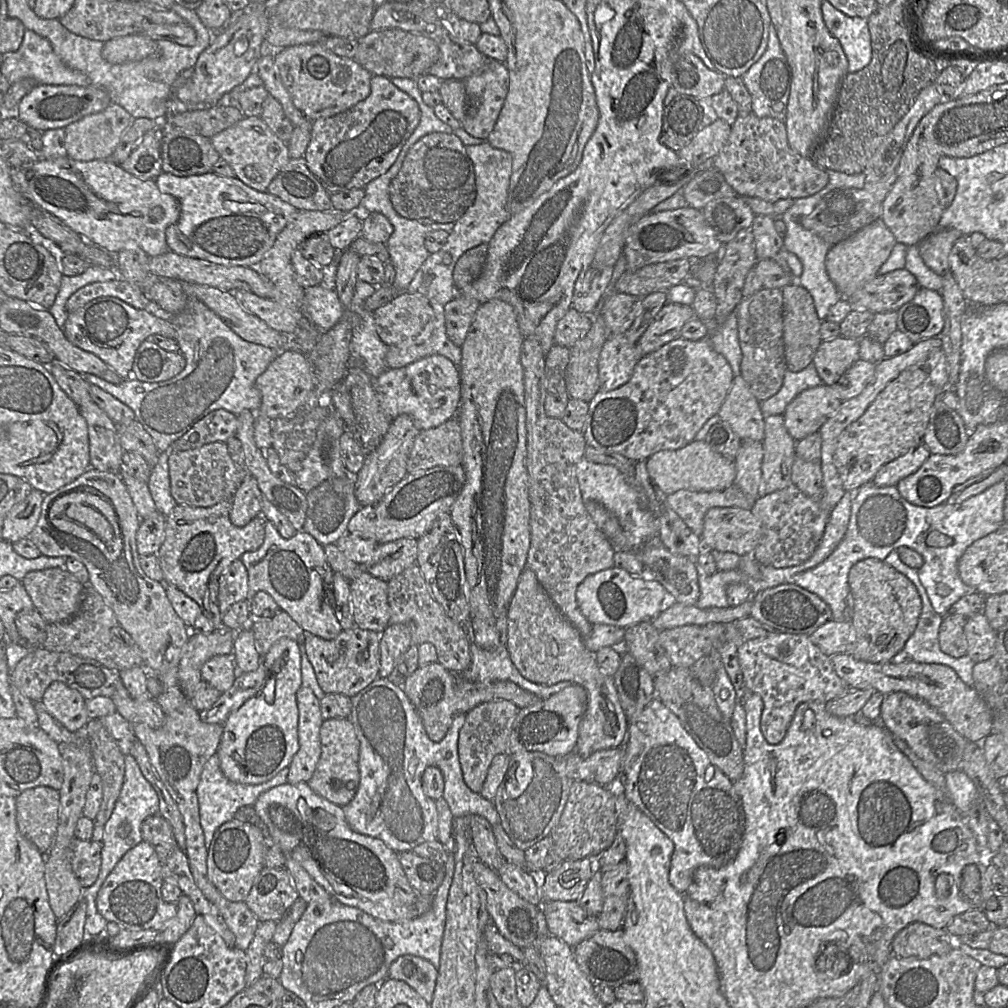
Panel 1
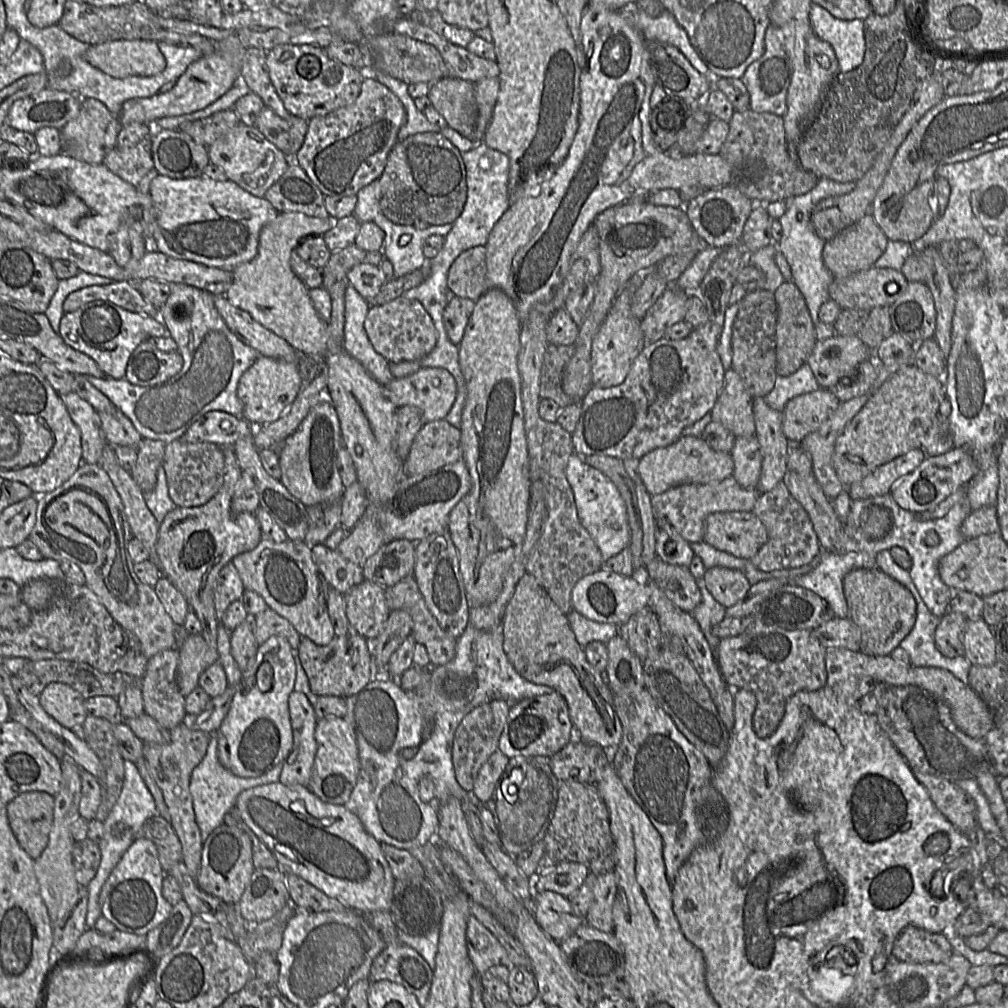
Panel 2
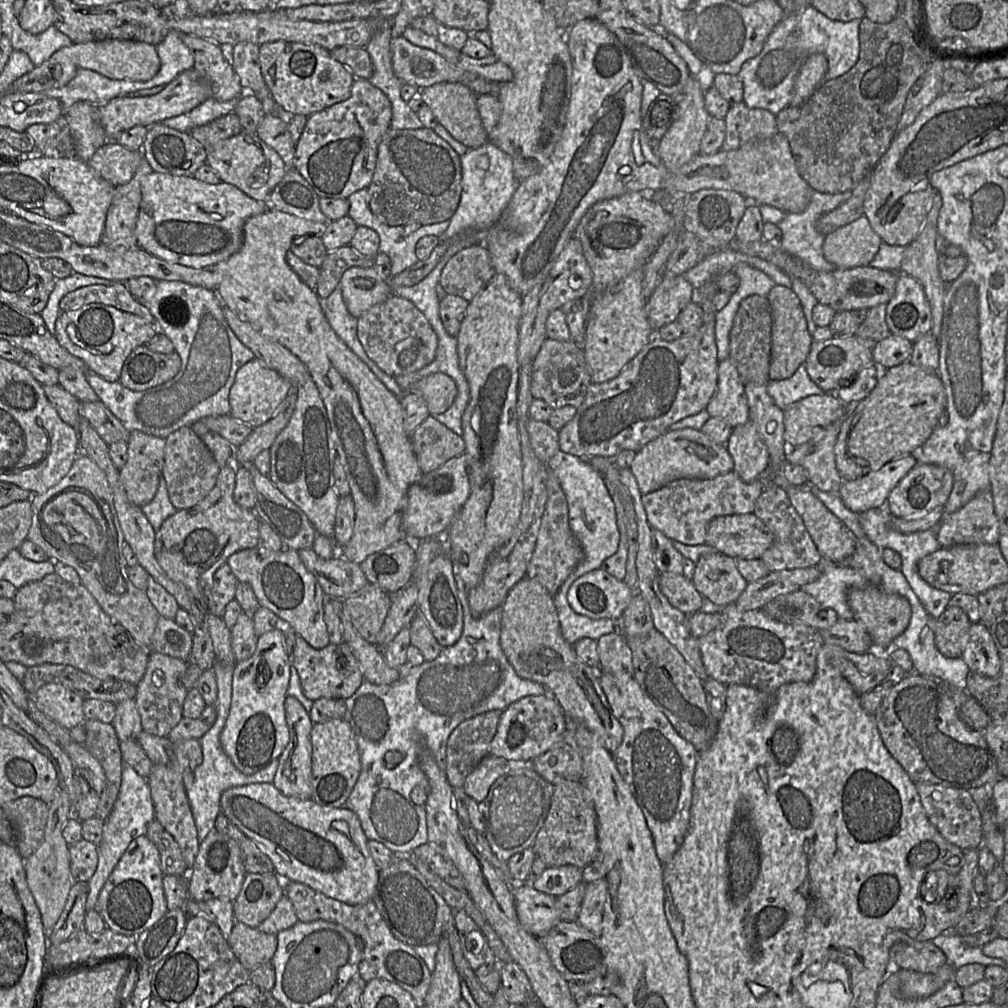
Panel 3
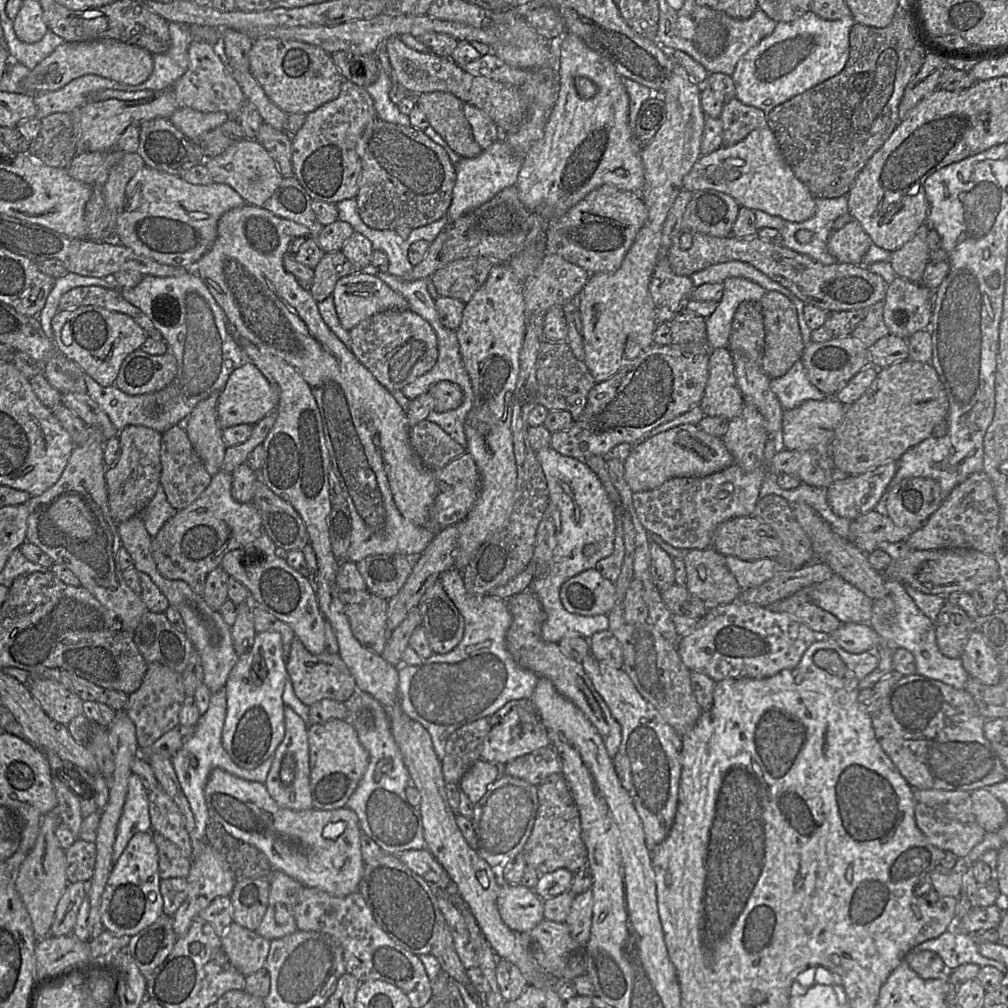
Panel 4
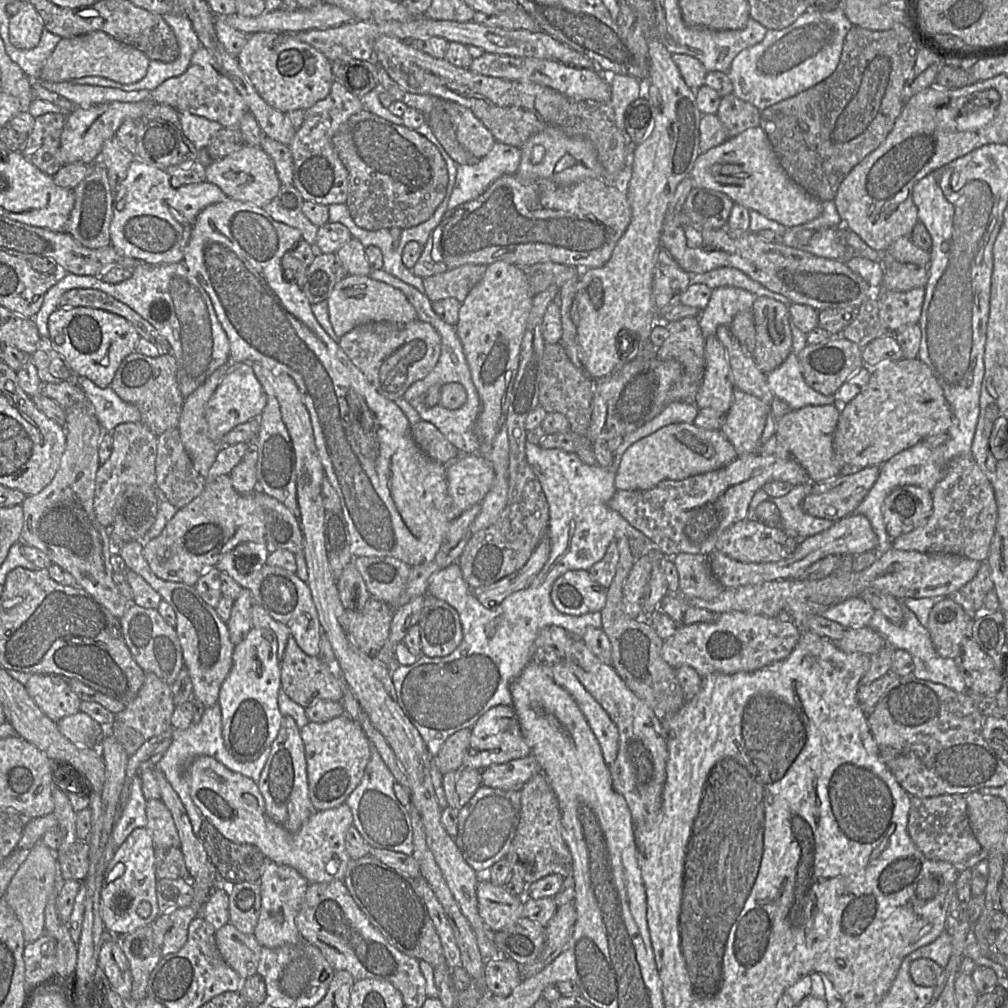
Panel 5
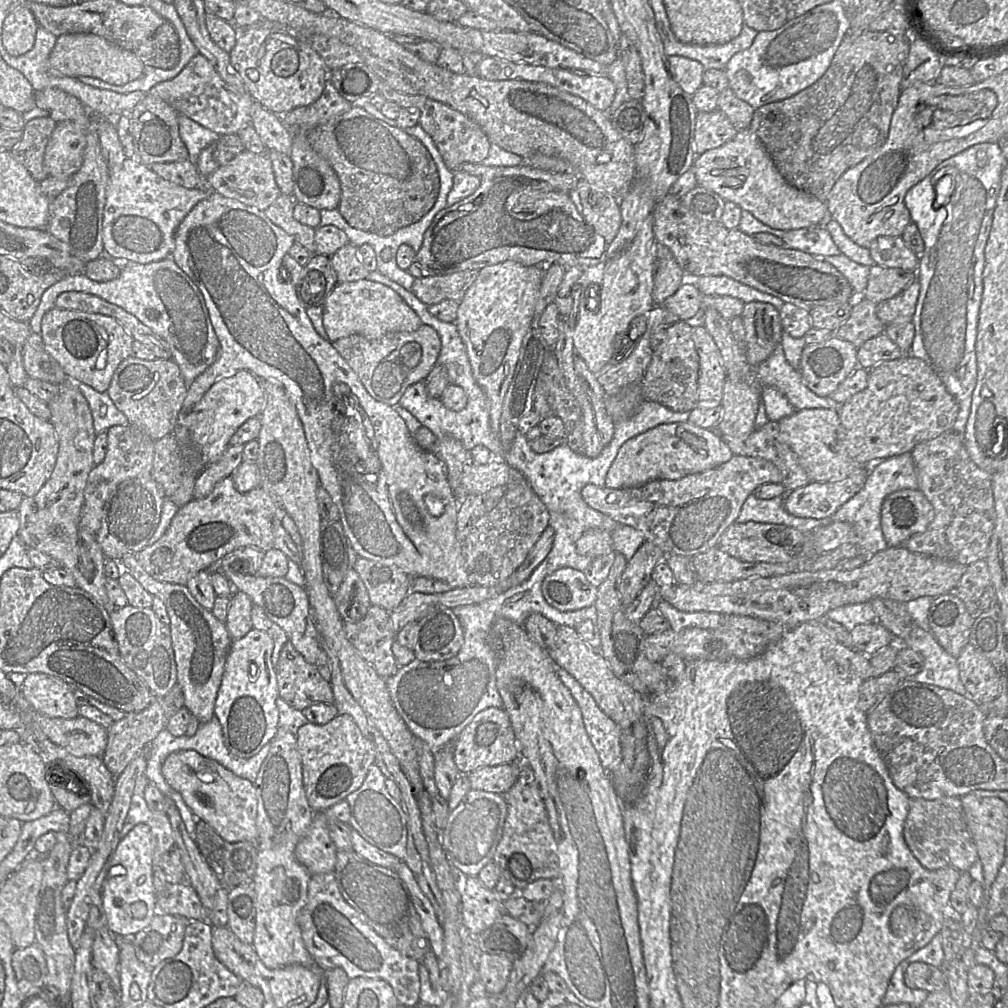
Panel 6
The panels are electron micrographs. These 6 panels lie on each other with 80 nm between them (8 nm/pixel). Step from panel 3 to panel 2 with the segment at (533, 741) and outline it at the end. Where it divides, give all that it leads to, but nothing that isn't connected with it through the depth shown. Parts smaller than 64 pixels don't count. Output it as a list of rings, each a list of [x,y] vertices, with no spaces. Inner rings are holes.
[[[557,692],[526,698],[510,705],[498,745],[498,751],[509,759],[517,756],[551,757],[572,741],[574,734],[577,734],[569,715],[567,702]]]

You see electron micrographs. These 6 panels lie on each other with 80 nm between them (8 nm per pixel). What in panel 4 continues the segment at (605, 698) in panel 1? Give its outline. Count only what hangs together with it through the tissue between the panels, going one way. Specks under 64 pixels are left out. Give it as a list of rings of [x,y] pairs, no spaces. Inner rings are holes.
[[[527,589],[510,597],[508,604],[512,623],[506,634],[506,646],[514,661],[521,668],[535,673],[538,677],[549,679],[562,696],[573,702],[596,728],[608,755],[613,759],[622,740],[621,726],[594,688],[581,662],[563,653],[558,643],[546,642],[542,638],[542,626],[546,614],[537,595]]]

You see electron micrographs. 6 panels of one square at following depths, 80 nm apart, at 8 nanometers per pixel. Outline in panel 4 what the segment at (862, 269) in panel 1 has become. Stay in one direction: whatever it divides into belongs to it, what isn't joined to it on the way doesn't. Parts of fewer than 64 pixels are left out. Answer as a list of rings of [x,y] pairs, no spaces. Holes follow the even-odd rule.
[[[853,219],[830,233],[827,250],[838,263],[861,265],[871,244],[861,224]]]

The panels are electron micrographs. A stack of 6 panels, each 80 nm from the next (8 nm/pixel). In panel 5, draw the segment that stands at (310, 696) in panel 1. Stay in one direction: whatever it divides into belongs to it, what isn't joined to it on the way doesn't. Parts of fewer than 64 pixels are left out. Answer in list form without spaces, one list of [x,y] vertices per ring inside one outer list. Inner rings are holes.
[[[283,716],[270,756],[256,782],[264,798],[267,815],[289,832],[297,832],[315,812],[309,798],[307,763],[300,730],[291,716]]]

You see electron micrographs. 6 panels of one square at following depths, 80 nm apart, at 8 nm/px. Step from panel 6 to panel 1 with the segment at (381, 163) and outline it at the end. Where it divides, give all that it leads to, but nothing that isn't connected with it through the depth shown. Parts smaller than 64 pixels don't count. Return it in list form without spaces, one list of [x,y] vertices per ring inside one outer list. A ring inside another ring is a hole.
[[[439,132],[420,138],[411,146],[399,173],[391,181],[389,196],[394,210],[406,219],[455,223],[477,196],[473,163],[461,140],[452,133]]]

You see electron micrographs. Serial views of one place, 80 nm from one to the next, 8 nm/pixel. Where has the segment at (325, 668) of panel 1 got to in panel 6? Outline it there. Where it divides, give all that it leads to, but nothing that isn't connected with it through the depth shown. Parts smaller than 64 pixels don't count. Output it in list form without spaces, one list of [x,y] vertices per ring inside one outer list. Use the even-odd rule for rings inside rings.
[[[287,641],[275,665],[278,697],[289,706],[303,711],[313,704],[334,704],[334,695],[331,683],[326,681],[314,664],[305,661],[304,657]]]

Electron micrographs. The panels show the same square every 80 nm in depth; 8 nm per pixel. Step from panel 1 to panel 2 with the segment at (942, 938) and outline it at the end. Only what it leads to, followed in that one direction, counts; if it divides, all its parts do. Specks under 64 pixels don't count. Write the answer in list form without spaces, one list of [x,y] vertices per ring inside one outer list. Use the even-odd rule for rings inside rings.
[[[912,925],[899,933],[892,948],[893,960],[914,964],[944,963],[952,953],[943,933],[931,933]]]

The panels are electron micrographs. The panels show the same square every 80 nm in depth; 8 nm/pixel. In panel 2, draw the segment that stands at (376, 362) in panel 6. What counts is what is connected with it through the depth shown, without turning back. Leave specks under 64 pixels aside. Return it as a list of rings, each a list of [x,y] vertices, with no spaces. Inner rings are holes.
[[[402,295],[388,303],[370,306],[364,329],[374,349],[390,363],[418,361],[428,355],[437,342],[433,320],[421,302]]]

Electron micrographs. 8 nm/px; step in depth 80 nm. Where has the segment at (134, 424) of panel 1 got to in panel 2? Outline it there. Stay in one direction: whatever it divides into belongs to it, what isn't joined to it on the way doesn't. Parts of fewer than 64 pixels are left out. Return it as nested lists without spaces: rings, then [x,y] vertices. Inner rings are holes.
[[[120,410],[114,413],[98,412],[101,430],[111,446],[137,447],[143,438],[130,419]]]

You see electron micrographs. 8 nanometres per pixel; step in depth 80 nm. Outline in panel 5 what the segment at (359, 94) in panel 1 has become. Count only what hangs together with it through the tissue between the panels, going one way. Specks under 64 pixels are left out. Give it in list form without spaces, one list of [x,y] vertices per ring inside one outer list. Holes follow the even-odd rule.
[[[258,32],[248,35],[236,59],[261,98],[284,114],[312,107],[327,97],[334,82],[332,62],[311,45],[297,40],[294,33]]]

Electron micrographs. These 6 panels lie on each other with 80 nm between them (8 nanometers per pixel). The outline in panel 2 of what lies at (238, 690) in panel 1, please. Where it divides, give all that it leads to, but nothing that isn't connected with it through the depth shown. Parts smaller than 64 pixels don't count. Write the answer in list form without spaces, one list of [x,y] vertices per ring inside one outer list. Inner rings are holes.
[[[228,687],[223,694],[211,698],[202,713],[197,715],[186,714],[182,722],[192,730],[215,733],[228,714],[237,689],[238,687]]]

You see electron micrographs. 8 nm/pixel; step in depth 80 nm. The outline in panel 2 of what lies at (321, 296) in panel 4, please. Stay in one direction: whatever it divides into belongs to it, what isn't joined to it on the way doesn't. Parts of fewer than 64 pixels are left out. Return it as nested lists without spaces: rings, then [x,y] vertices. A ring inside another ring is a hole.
[[[354,243],[332,252],[327,264],[321,269],[322,287],[329,291],[336,282],[346,278],[353,266],[362,263],[379,266],[383,257],[382,251],[366,251]]]

